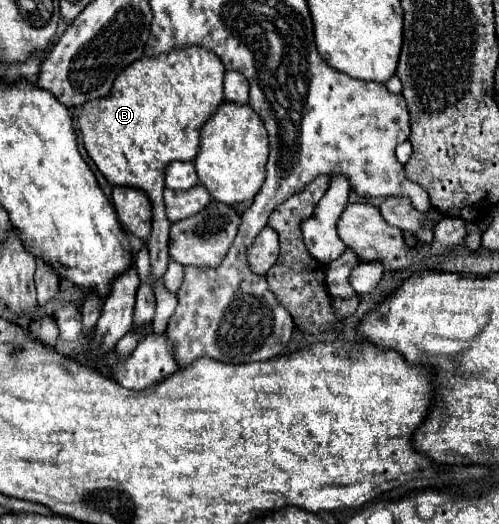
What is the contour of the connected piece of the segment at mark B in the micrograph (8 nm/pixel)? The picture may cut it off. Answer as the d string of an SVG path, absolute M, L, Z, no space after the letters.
M203 46L175 48L175 50L163 52L159 56L139 58L133 64L129 64L115 78L109 96L85 102L81 106L81 114L77 116L83 146L89 154L89 158L99 168L99 172L107 178L107 182L113 186L141 188L143 192L147 192L147 196L153 204L153 230L147 240L149 256L151 256L151 278L147 282L143 282L137 290L133 328L153 320L153 314L155 314L153 282L165 274L167 260L169 260L167 244L169 244L171 222L165 216L165 204L163 204L163 188L165 188L163 168L173 160L193 160L195 158L197 148L199 148L199 130L205 124L205 120L215 112L217 104L223 102L223 74L225 74L225 68L223 68L221 60L213 52L207 52L207 48L203 48Z

